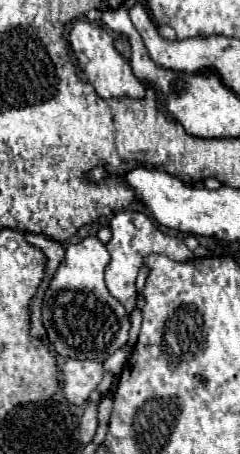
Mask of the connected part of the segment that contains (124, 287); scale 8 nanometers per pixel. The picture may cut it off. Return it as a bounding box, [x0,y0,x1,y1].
[105,210,189,310]

